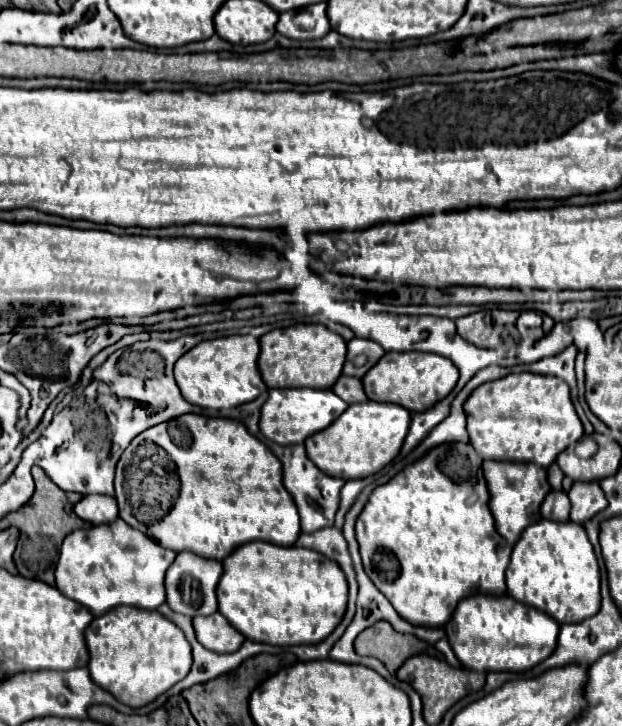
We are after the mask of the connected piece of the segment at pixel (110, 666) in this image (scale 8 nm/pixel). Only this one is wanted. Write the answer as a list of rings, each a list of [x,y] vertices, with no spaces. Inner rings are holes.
[[[114,608],[106,612],[106,616],[94,618],[90,626],[86,628],[84,638],[90,652],[88,670],[94,684],[98,684],[100,688],[106,688],[122,704],[128,704],[134,708],[146,706],[152,700],[156,700],[162,692],[166,692],[170,686],[180,682],[190,672],[190,666],[192,666],[192,648],[188,640],[184,638],[184,632],[156,610],[150,612],[140,608]]]

